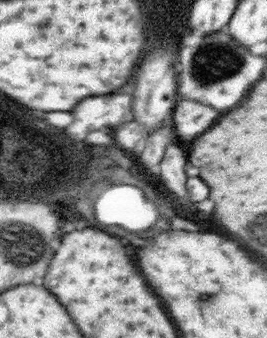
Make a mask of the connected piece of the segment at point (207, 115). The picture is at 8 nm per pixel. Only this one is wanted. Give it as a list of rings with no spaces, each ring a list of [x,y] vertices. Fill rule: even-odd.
[[[191,99],[180,101],[174,109],[174,129],[182,139],[198,137],[206,129],[210,129],[216,119],[218,111],[210,111],[210,107]]]

